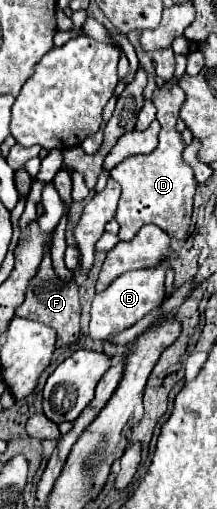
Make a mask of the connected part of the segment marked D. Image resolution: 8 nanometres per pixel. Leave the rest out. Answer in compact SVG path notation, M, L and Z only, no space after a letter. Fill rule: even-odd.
M176 55L176 73L172 81L166 81L162 87L156 89L156 109L158 109L158 147L148 155L134 155L122 161L118 167L112 169L112 177L120 183L122 195L116 211L116 221L120 225L120 241L130 241L138 229L146 223L154 223L164 229L172 239L184 239L190 229L190 215L192 215L192 197L196 191L196 179L192 169L182 161L182 135L176 131L178 113L186 99L184 91L174 85L178 77L186 71L186 57Z

